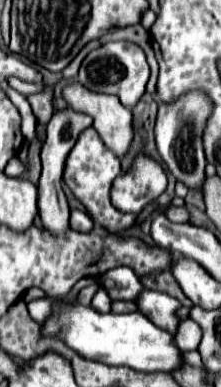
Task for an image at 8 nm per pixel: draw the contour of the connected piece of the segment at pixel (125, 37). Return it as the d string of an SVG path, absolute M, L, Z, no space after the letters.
M133 25L133 27L127 27L127 29L121 29L121 31L109 31L105 37L99 39L101 43L107 43L107 41L133 41L137 43L139 47L143 47L145 55L147 55L147 61L149 61L149 67L151 67L151 79L147 83L147 91L155 95L155 85L157 85L157 61L155 61L155 55L153 55L153 49L151 49L151 41L149 41L149 33L141 27L141 25Z

